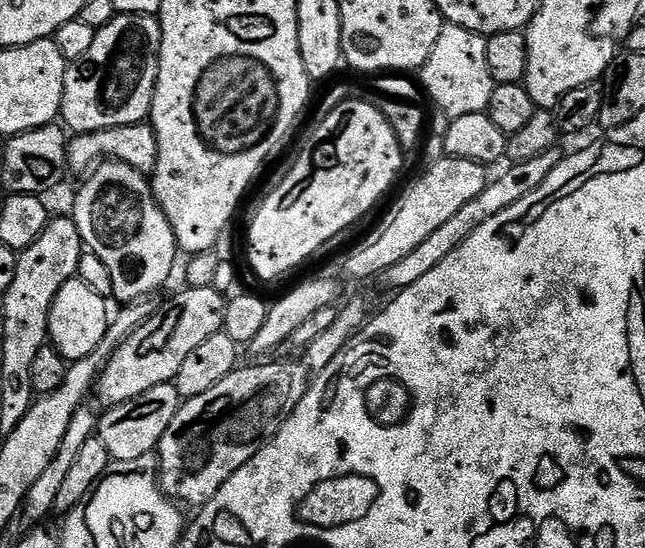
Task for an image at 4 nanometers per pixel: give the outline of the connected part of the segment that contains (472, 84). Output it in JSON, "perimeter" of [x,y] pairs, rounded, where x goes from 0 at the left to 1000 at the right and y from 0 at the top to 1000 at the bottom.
{"perimeter":[[[690,42],[682,57],[679,77],[673,77],[673,91],[667,91],[667,106],[660,106],[648,139],[665,179],[690,204],[690,214],[735,208],[755,199],[766,159],[760,113],[753,113],[755,82],[755,71],[743,58],[730,58],[709,44]]]}

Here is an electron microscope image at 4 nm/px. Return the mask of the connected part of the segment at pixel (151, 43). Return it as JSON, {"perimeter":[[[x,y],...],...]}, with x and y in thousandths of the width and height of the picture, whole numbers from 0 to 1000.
{"perimeter":[[[181,26],[164,47],[152,51],[140,91],[127,108],[116,111],[99,139],[99,170],[91,208],[98,232],[107,243],[129,245],[225,224],[236,201],[236,173],[242,155],[242,124],[236,120],[229,124],[229,95],[242,99],[247,93],[248,40],[243,31],[226,26],[212,29]]]}

